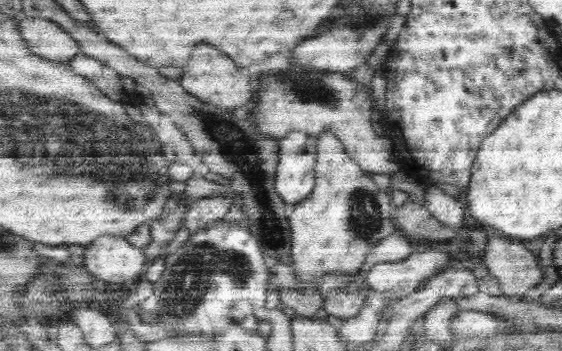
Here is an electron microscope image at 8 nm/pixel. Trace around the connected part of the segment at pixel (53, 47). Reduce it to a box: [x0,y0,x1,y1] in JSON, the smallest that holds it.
[20,17,80,62]

